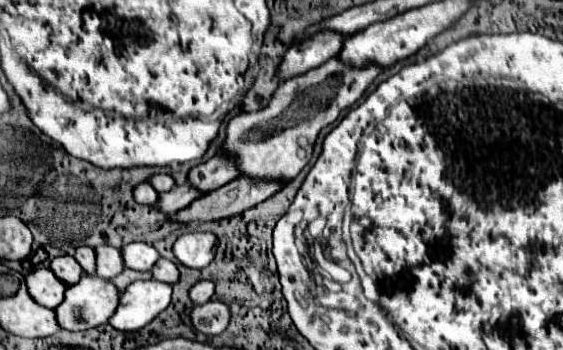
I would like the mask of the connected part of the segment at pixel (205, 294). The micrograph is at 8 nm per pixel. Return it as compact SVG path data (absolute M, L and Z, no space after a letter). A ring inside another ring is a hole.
M199 281L191 287L189 291L189 299L195 303L195 305L203 305L207 303L215 293L215 285L211 281Z

